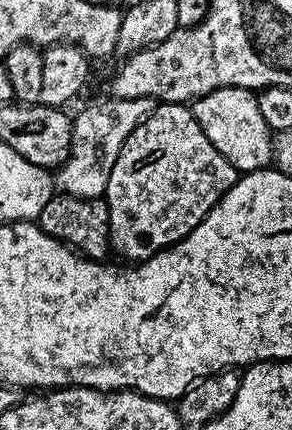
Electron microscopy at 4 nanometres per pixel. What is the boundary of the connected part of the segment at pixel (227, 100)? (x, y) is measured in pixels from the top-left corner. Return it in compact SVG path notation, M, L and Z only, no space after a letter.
M222 85L220 89L198 97L191 108L199 127L203 127L203 135L211 139L211 147L215 147L215 151L219 151L219 155L223 155L223 159L227 159L238 174L254 173L273 165L274 134L259 111L254 90Z

